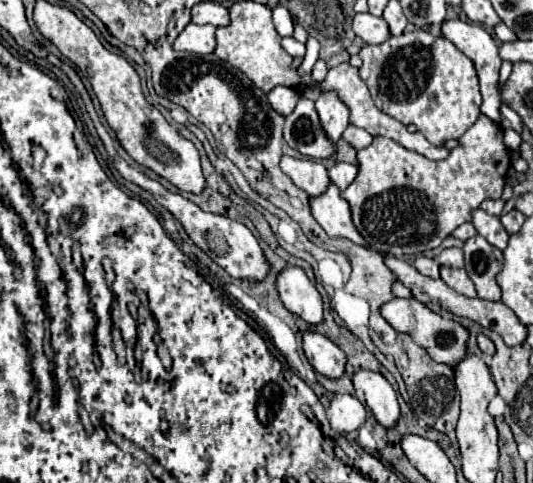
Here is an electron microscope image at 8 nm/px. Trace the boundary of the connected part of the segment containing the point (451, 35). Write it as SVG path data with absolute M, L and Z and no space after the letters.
M451 19L451 21L443 21L443 37L449 39L451 43L455 43L473 63L475 69L479 73L479 83L481 83L481 113L485 113L489 119L493 119L495 123L499 123L499 105L501 105L501 97L497 93L497 81L499 81L499 67L501 67L501 57L499 57L499 47L495 45L493 37L481 27L481 25L471 25L465 23L461 19Z

